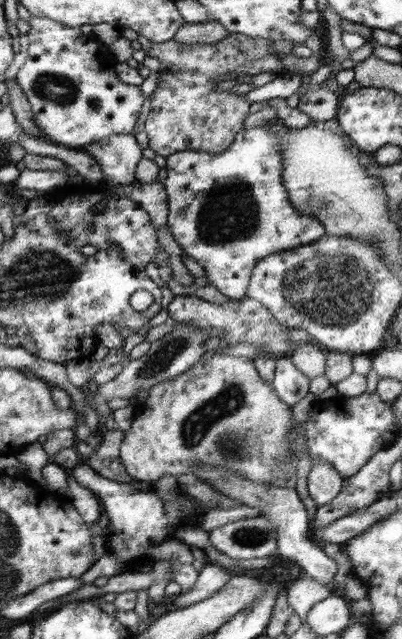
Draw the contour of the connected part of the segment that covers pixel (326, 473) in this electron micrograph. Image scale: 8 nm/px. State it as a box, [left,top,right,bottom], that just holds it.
[307,462,344,505]

